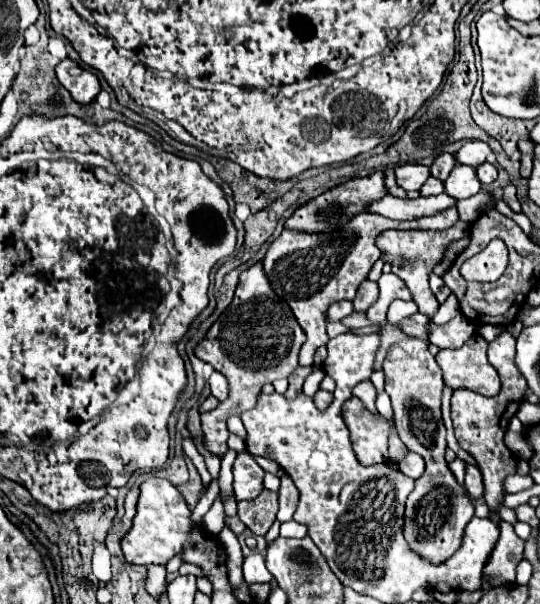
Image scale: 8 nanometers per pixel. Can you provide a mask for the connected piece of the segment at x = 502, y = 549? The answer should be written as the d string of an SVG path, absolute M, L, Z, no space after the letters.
M500 522L500 530L500 540L484 568L484 576L492 588L516 584L516 566L522 560L524 550L524 540L512 532L512 526L508 522Z

